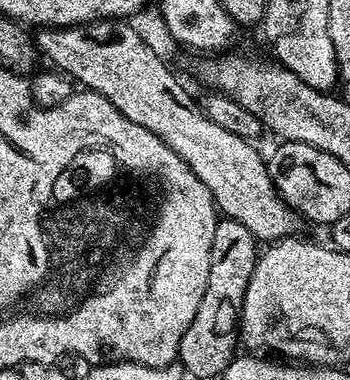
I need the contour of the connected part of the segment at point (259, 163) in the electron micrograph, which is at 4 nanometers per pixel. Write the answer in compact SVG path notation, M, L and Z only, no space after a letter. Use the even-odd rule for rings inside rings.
M110 19L108 21L94 21L89 25L67 25L64 29L55 29L52 27L45 27L36 34L35 40L37 42L37 52L42 58L49 57L48 64L53 69L60 71L73 78L74 82L80 83L81 81L86 90L91 93L98 93L103 95L103 99L107 99L107 103L111 103L111 107L118 109L123 115L127 115L127 119L131 119L131 123L139 123L139 127L147 127L155 135L159 135L159 139L163 139L163 143L167 143L167 147L171 147L171 151L175 151L179 155L179 159L183 159L183 163L187 163L187 167L191 167L191 171L195 171L195 175L199 179L203 179L203 183L207 187L207 191L211 191L213 202L216 203L218 210L228 220L238 221L243 223L243 227L247 227L247 231L251 231L251 235L257 238L261 243L272 243L280 241L282 237L292 237L298 232L297 229L303 225L302 218L299 216L296 209L291 208L280 195L277 194L277 188L273 185L273 180L269 174L269 167L266 158L261 157L261 153L256 149L256 144L253 141L245 141L239 135L235 135L231 131L227 131L227 127L219 127L219 123L215 123L205 114L204 108L200 104L193 105L193 101L189 98L187 90L181 86L181 81L172 73L171 70L165 66L165 61L148 45L147 42L141 38L141 33L137 29L132 29L127 22L123 19Z

